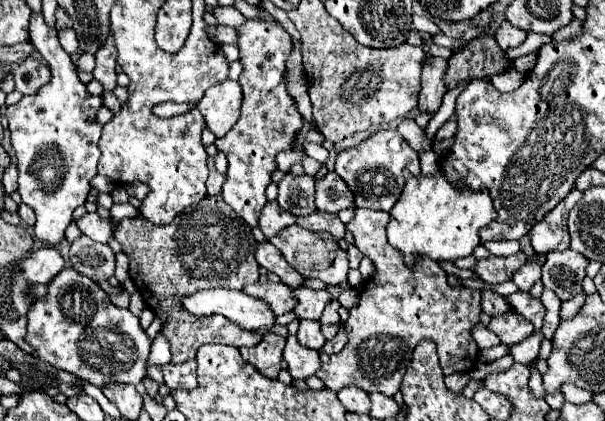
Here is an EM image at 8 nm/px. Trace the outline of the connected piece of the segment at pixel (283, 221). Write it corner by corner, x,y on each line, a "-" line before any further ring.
267,201
267,205
261,211
259,217
259,227
267,237
277,235
283,227
289,227
295,223
295,217
279,207
277,201

